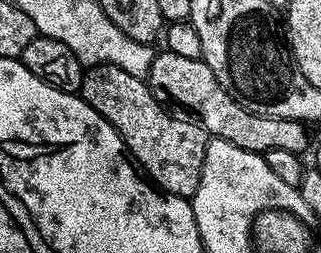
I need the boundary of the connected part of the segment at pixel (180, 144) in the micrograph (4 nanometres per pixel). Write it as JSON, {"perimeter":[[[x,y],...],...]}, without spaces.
{"perimeter":[[[91,65],[85,69],[81,80],[80,97],[91,106],[123,139],[130,157],[148,175],[149,180],[171,195],[179,195],[192,199],[199,187],[199,179],[203,175],[203,159],[207,155],[207,143],[210,136],[192,119],[170,113],[164,105],[158,103],[155,95],[151,95],[148,84],[135,75],[127,75],[123,67],[114,65]]]}

